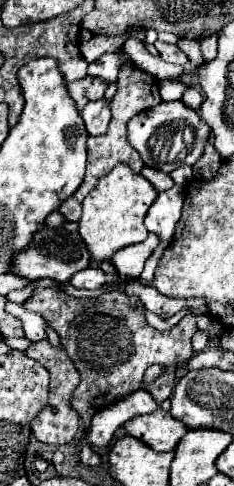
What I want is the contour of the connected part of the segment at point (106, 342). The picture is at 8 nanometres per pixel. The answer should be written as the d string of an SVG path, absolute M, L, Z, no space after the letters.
M37 288L23 306L31 312L41 314L47 324L59 334L61 346L81 374L81 384L73 392L71 404L83 420L85 434L95 412L145 388L141 382L145 370L151 364L161 364L165 372L163 378L159 378L159 392L149 394L157 404L167 400L175 386L173 370L193 356L191 336L197 332L195 314L187 314L171 330L159 332L145 322L141 312L143 304L137 298L129 298L117 290L105 292L99 298L71 298L55 288Z

